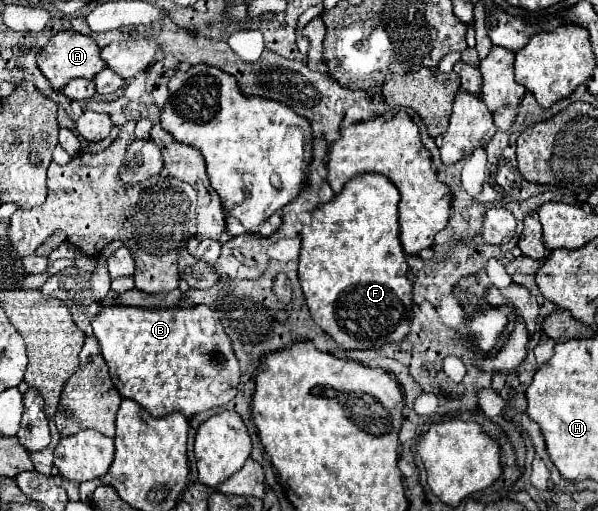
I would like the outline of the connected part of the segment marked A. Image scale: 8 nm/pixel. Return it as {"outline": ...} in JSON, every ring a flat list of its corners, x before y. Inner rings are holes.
{"outline":[[60,31,48,41,44,49,38,51,36,65,44,73,44,77,50,81,52,89,62,89,70,79,76,79,76,77,92,79,96,73,100,73,102,57,100,57,100,47,88,35,74,33,74,31]]}

